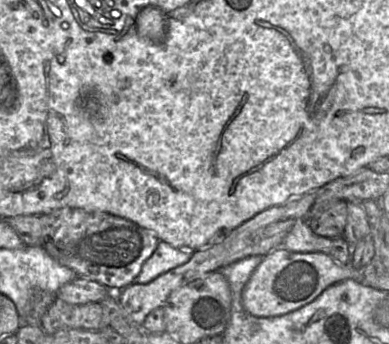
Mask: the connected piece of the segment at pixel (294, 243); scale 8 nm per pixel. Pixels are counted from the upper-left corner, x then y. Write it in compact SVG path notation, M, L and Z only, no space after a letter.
M300 220L289 231L282 245L285 249L296 253L321 252L329 254L332 240L314 234L307 220Z

